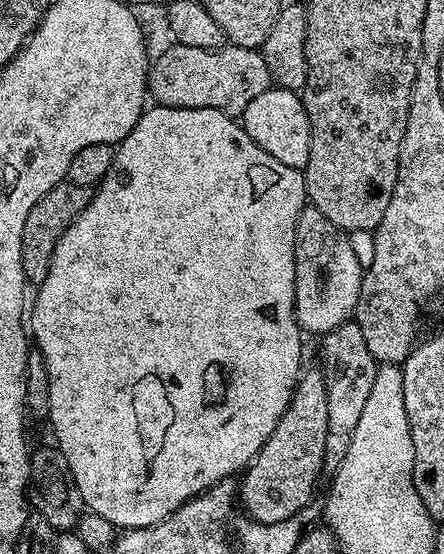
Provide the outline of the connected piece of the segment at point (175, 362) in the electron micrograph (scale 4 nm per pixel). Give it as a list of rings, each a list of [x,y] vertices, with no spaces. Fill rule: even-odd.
[[[150,106],[143,111],[142,116],[136,122],[132,134],[124,138],[121,144],[114,148],[112,166],[108,166],[108,174],[104,174],[101,184],[94,188],[94,197],[80,210],[80,218],[64,230],[60,242],[56,242],[56,250],[52,254],[52,266],[48,266],[48,278],[37,285],[32,296],[32,307],[28,312],[28,328],[32,333],[36,351],[44,358],[44,366],[48,370],[48,382],[50,383],[50,414],[48,423],[54,427],[56,447],[66,456],[68,466],[72,470],[72,478],[76,482],[76,490],[80,490],[82,503],[89,511],[96,513],[108,522],[114,524],[118,530],[127,528],[147,528],[153,524],[164,522],[180,506],[184,506],[192,497],[201,492],[208,492],[211,488],[221,485],[229,476],[237,477],[239,473],[250,467],[250,461],[258,455],[258,451],[268,442],[272,430],[280,422],[284,410],[290,404],[294,396],[294,390],[298,387],[298,377],[303,371],[302,365],[302,339],[304,333],[298,326],[298,319],[294,313],[294,299],[296,298],[296,226],[303,208],[307,207],[306,177],[299,169],[292,166],[284,166],[284,162],[276,162],[272,154],[264,154],[252,138],[243,130],[241,123],[233,116],[226,116],[220,110],[211,108],[163,108]]]

